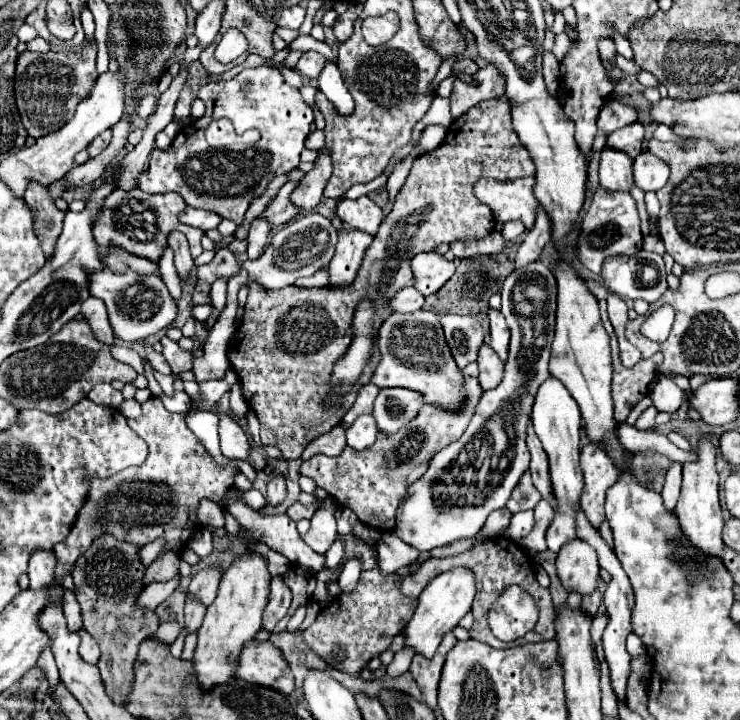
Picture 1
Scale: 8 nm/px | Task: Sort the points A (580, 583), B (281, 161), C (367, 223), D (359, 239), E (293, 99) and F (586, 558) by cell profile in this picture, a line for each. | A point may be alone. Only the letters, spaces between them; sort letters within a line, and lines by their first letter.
A F
B E
C
D

